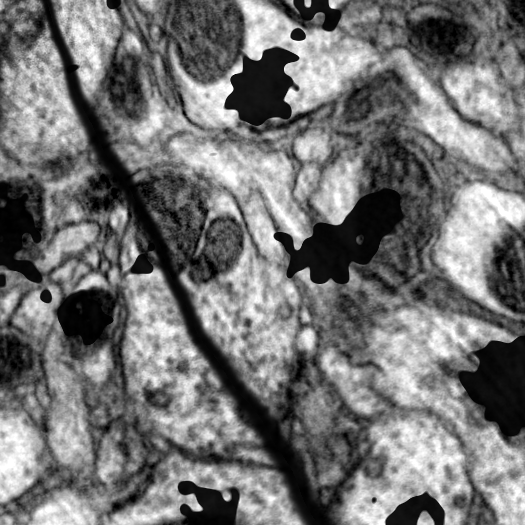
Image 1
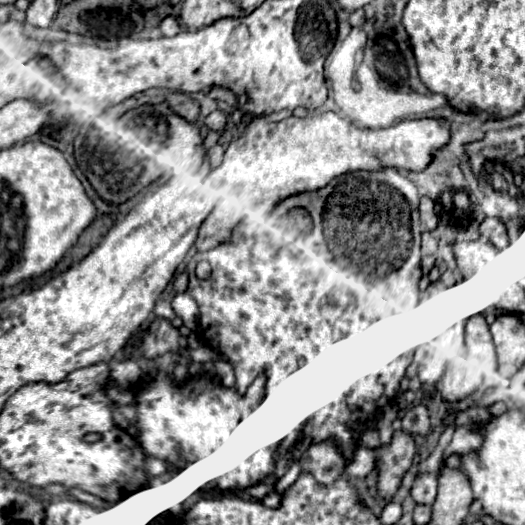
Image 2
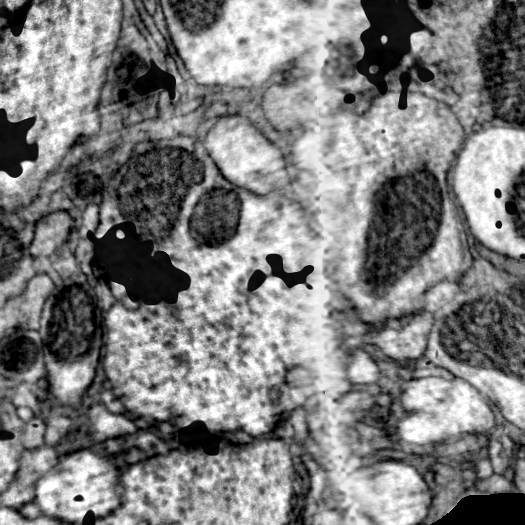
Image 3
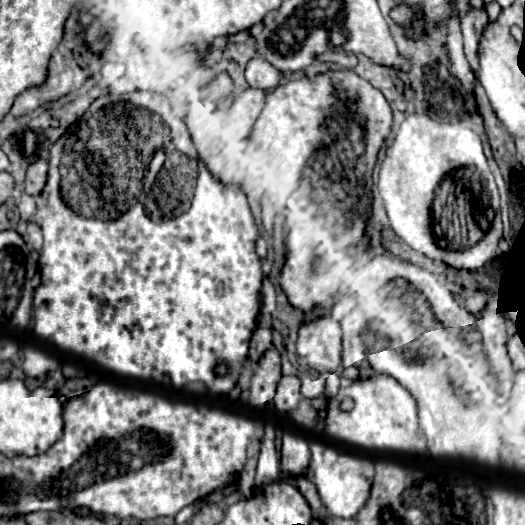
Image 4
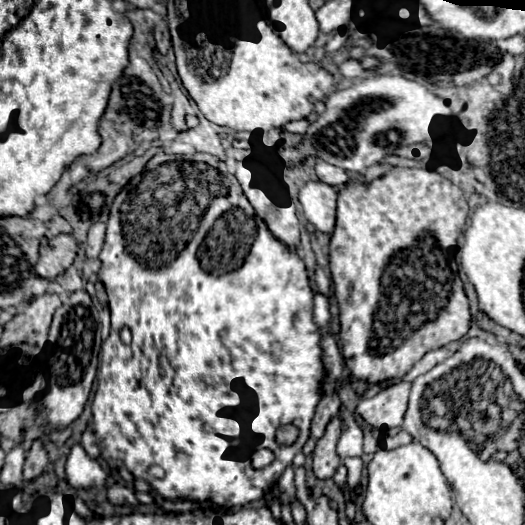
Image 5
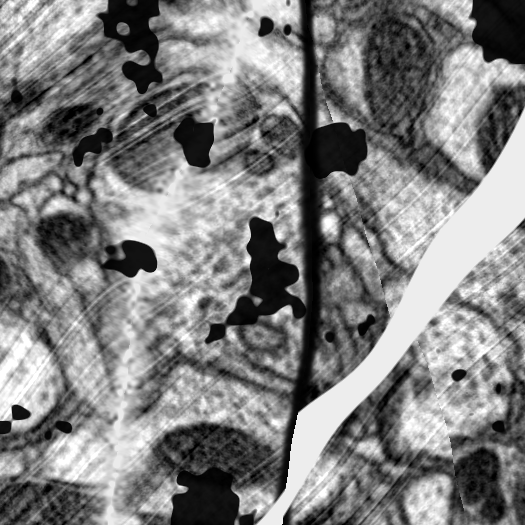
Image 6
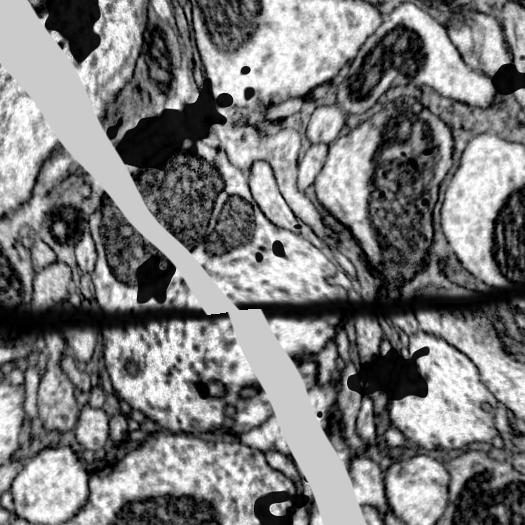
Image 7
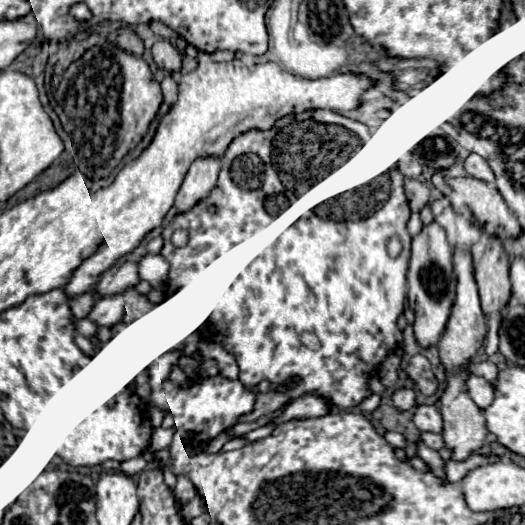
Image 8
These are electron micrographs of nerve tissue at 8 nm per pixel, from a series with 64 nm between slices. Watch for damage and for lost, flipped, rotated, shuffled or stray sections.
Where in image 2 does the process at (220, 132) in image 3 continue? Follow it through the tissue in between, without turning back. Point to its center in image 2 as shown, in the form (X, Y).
(216, 228)

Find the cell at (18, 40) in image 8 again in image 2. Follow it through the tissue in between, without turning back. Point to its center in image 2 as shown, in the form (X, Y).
(18, 119)

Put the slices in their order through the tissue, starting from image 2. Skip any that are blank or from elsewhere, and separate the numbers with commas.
2, 8, 6, 1, 7, 4, 5, 3

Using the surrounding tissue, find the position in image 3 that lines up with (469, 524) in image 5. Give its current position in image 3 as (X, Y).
(515, 437)

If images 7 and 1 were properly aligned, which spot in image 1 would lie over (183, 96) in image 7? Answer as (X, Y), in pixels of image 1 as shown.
(157, 124)

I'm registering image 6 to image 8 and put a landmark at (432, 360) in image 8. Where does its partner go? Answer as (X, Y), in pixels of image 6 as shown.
(93, 299)

